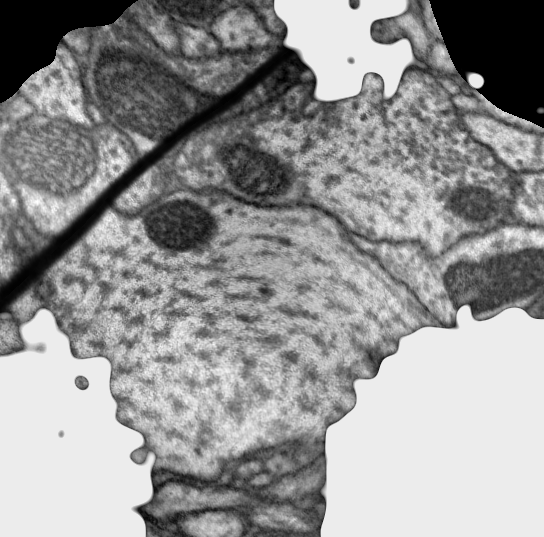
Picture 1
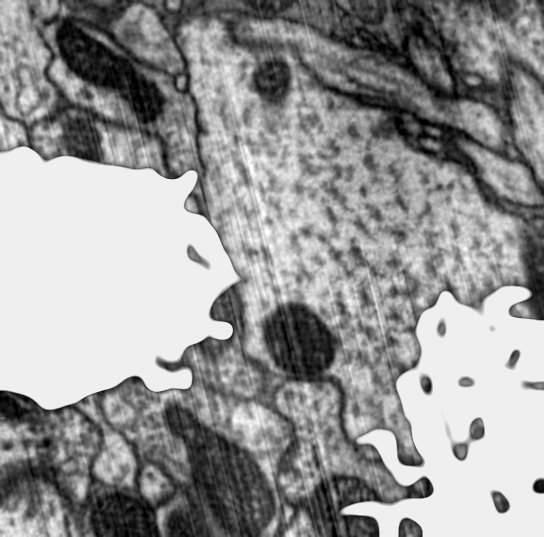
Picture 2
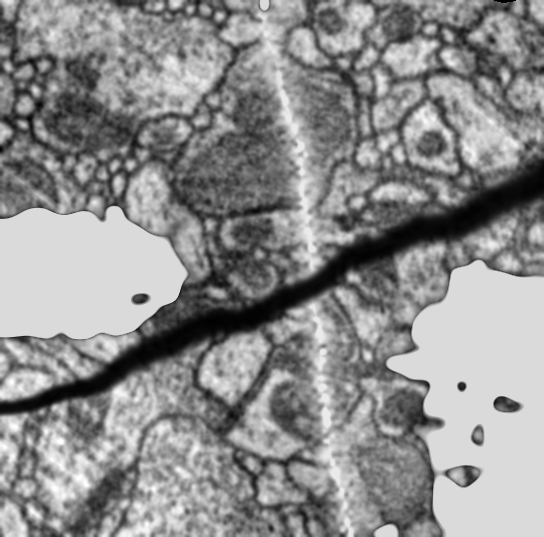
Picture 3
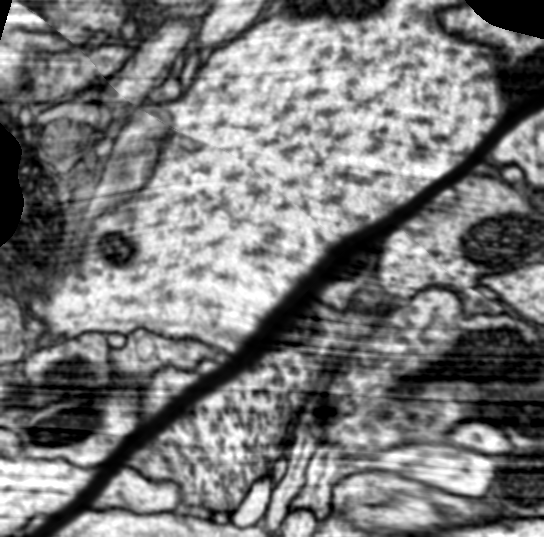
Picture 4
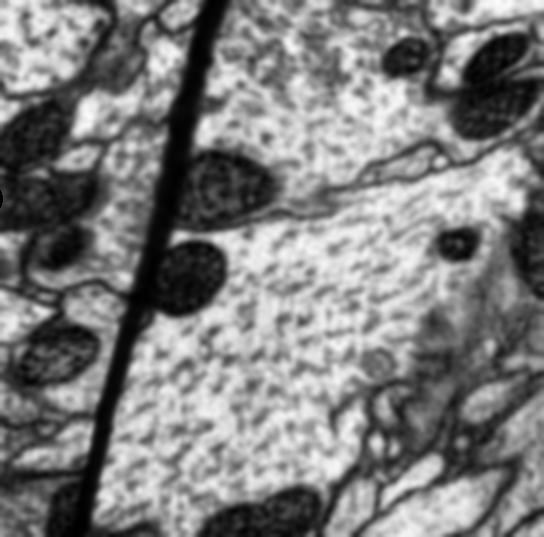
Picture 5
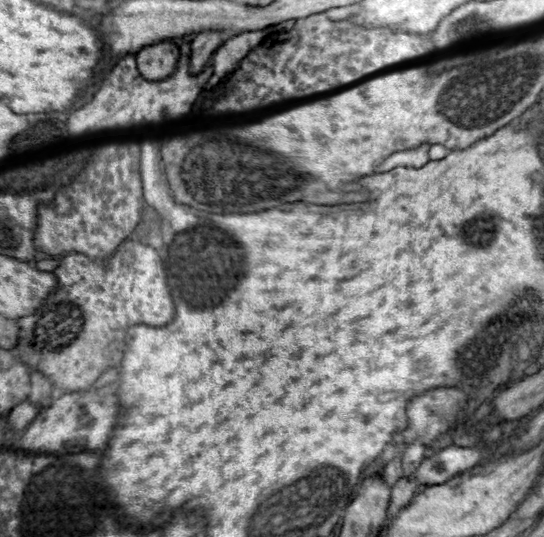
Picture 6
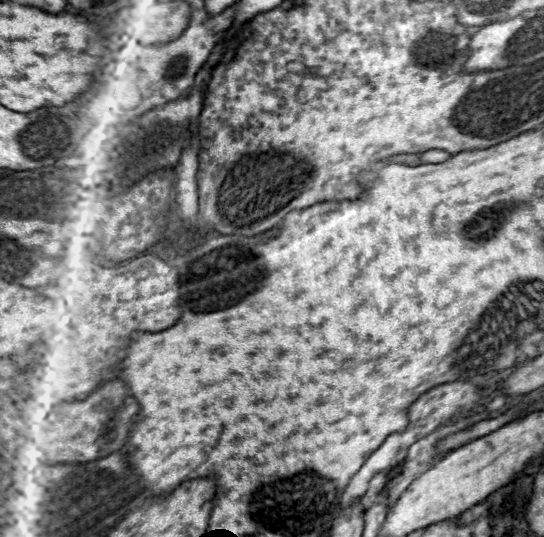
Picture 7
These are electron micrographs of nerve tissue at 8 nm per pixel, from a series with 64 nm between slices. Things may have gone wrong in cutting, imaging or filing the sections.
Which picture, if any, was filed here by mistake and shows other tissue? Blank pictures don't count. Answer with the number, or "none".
3

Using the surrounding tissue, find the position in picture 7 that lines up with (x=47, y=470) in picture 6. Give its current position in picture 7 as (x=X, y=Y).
(x=62, y=485)

